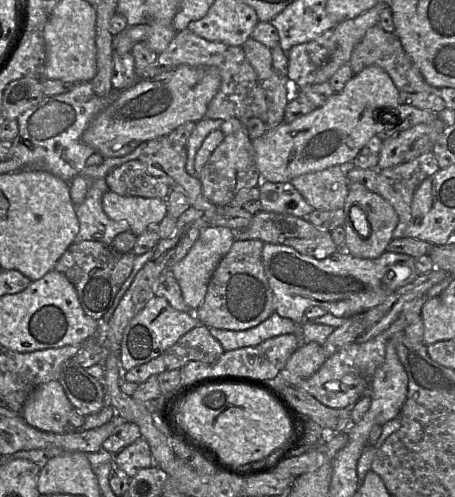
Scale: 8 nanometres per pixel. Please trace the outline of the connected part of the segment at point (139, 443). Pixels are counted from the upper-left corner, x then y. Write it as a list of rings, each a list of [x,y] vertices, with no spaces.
[[[140,437],[125,447],[114,457],[114,471],[121,471],[129,478],[134,477],[142,468],[154,465],[147,441]]]

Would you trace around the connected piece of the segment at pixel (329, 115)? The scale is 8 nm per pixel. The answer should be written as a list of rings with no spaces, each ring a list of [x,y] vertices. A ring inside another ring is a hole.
[[[371,65],[355,74],[342,91],[334,93],[321,107],[315,108],[309,114],[301,116],[292,122],[283,122],[275,128],[267,130],[262,136],[252,140],[257,169],[261,180],[273,183],[291,182],[303,174],[318,172],[332,166],[349,167],[371,137],[384,132],[383,117],[396,114],[399,103],[399,91],[390,76],[379,66]],[[380,112],[383,117],[376,114]]]

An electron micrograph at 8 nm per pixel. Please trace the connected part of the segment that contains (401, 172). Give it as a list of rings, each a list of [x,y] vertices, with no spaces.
[[[432,151],[425,152],[409,162],[378,170],[376,190],[398,214],[393,239],[404,236],[411,220],[412,198],[416,188],[439,170]]]

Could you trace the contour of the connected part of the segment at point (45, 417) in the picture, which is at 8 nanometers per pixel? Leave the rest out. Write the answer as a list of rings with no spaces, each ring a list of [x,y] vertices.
[[[50,381],[33,390],[23,405],[21,415],[30,426],[38,430],[63,434],[75,432],[75,428],[69,424],[72,409],[61,384]]]

